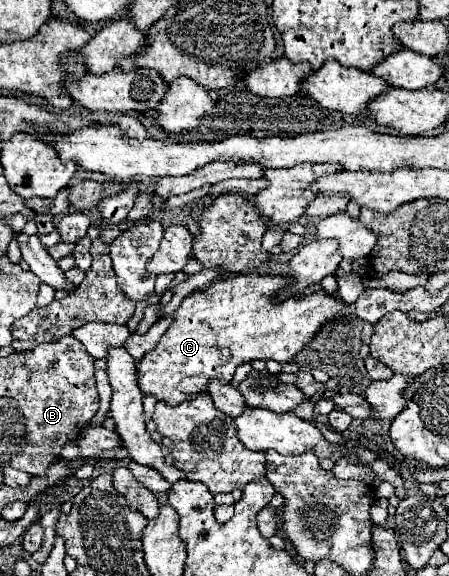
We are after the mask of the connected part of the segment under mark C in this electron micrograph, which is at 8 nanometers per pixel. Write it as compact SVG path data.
M240 274L226 280L212 282L204 292L194 292L184 298L182 306L176 310L176 320L160 338L158 346L148 352L138 368L138 384L144 394L154 394L158 400L176 406L200 392L208 390L210 380L220 380L230 384L234 370L252 360L276 360L290 362L298 352L304 350L308 342L320 332L320 328L328 322L346 322L354 320L354 312L348 304L338 298L338 294L328 294L324 290L312 294L300 294L296 298L286 298L284 302L272 302L272 294L284 286L282 276L260 276L260 274Z

